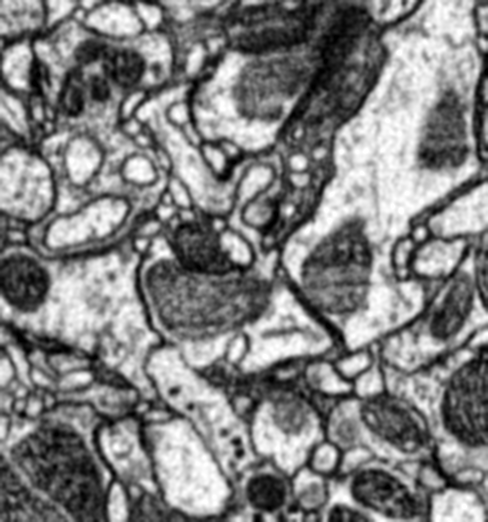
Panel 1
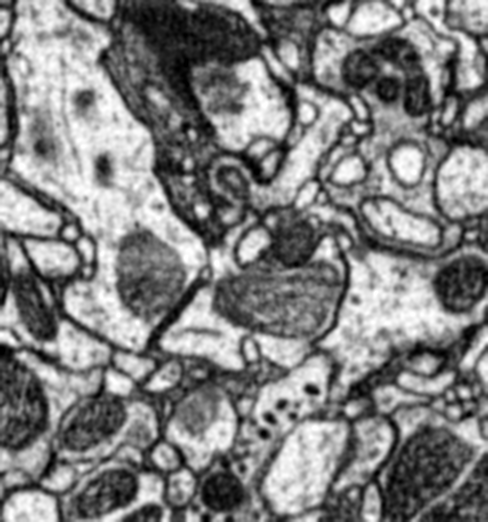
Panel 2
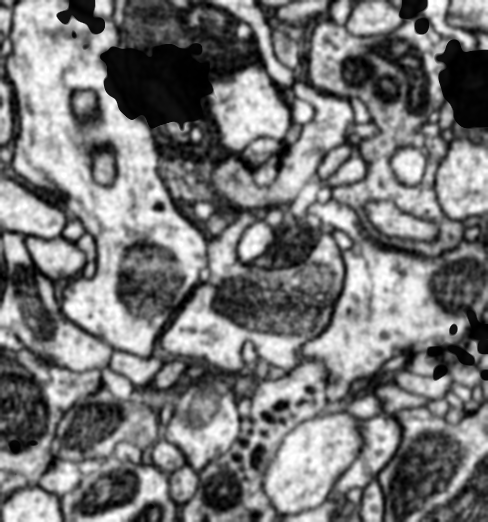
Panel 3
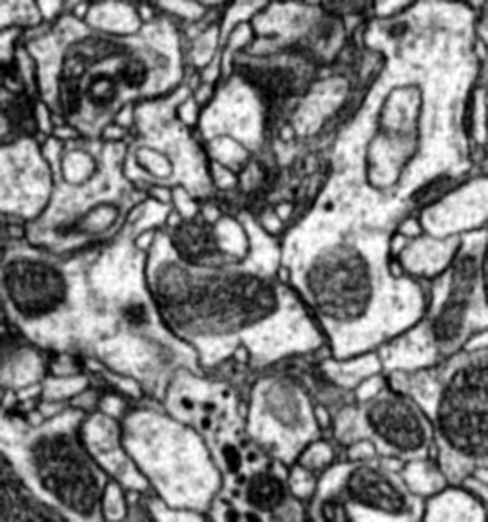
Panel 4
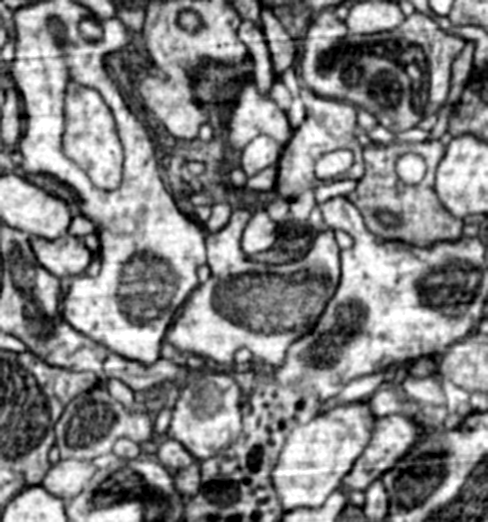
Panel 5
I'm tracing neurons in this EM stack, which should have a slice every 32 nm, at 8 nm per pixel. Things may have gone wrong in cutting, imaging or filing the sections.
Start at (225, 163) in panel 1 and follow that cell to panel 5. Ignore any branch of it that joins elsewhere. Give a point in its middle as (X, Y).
(264, 182)

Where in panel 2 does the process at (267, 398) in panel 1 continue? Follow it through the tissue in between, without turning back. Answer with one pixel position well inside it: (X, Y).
(203, 427)

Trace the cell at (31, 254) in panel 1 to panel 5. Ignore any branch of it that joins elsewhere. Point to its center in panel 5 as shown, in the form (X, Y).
(394, 303)

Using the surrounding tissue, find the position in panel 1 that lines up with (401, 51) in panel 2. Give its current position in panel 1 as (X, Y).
(86, 51)

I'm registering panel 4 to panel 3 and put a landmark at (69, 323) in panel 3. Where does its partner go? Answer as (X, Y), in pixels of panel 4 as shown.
(418, 323)

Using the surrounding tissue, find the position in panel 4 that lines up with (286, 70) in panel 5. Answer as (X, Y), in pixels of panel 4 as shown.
(201, 70)

